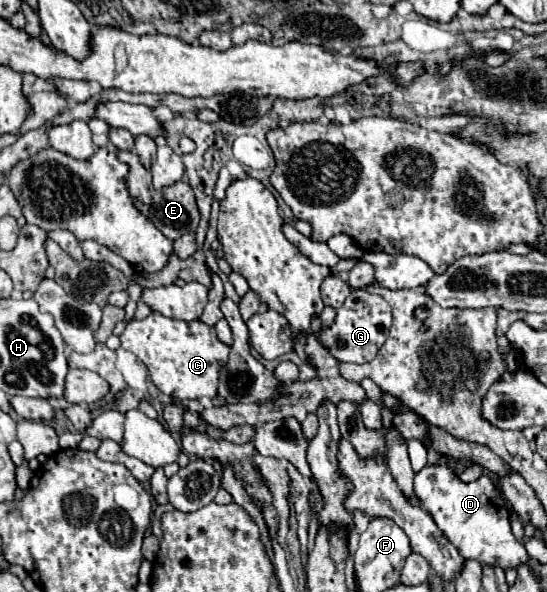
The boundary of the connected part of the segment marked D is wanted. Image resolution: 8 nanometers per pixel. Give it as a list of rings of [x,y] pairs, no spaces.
[[[428,463],[414,473],[414,497],[420,499],[440,533],[466,559],[476,559],[482,565],[500,565],[504,571],[530,565],[524,543],[518,541],[510,529],[510,507],[498,485],[488,475],[480,475],[476,481],[464,483],[456,475],[454,465]]]

